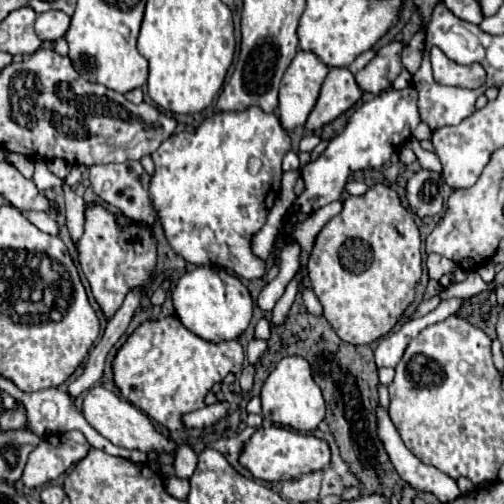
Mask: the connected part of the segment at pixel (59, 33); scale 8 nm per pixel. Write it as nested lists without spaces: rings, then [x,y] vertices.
[[[46,11],[40,13],[36,19],[36,35],[42,41],[56,41],[64,37],[70,27],[70,17],[62,11]]]

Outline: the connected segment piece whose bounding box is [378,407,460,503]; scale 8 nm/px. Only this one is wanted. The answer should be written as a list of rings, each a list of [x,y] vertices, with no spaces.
[[[378,407],[378,437],[384,443],[384,449],[390,455],[396,471],[408,485],[418,491],[434,493],[442,503],[460,497],[460,489],[452,477],[444,475],[432,465],[424,465],[412,455],[412,451],[408,451],[408,447],[404,447],[394,423],[382,407]]]

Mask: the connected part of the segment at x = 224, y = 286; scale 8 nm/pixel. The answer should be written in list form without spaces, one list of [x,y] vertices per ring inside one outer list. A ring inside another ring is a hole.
[[[194,267],[172,287],[172,303],[182,325],[206,341],[238,339],[252,319],[252,297],[236,275],[218,267]]]

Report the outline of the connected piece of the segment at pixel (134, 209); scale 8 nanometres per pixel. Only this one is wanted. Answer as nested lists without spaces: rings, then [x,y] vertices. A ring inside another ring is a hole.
[[[124,161],[124,163],[110,163],[110,165],[92,165],[90,167],[90,183],[94,193],[104,199],[108,205],[118,207],[126,217],[130,217],[136,223],[152,225],[156,220],[156,213],[152,207],[152,201],[148,195],[150,175],[144,171],[140,163]]]

